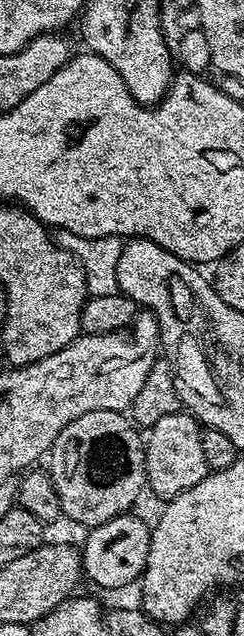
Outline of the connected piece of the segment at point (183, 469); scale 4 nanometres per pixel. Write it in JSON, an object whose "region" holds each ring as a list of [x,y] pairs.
{"region":[[[187,412],[165,416],[162,420],[157,420],[157,424],[150,426],[148,434],[151,435],[148,436],[147,442],[145,438],[145,458],[147,454],[145,482],[149,490],[160,494],[163,500],[170,500],[181,492],[201,484],[201,480],[209,473],[202,432],[204,433],[198,417]]]}

